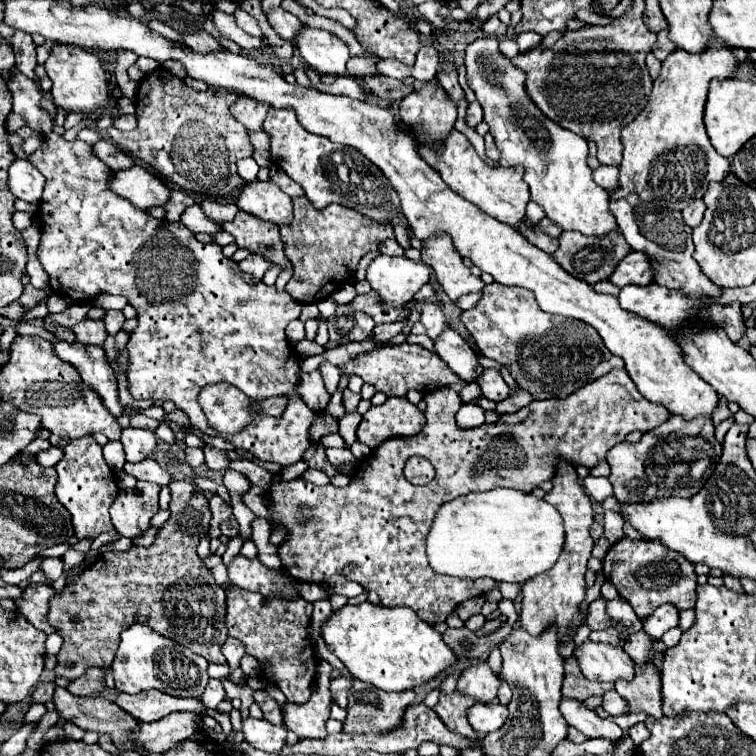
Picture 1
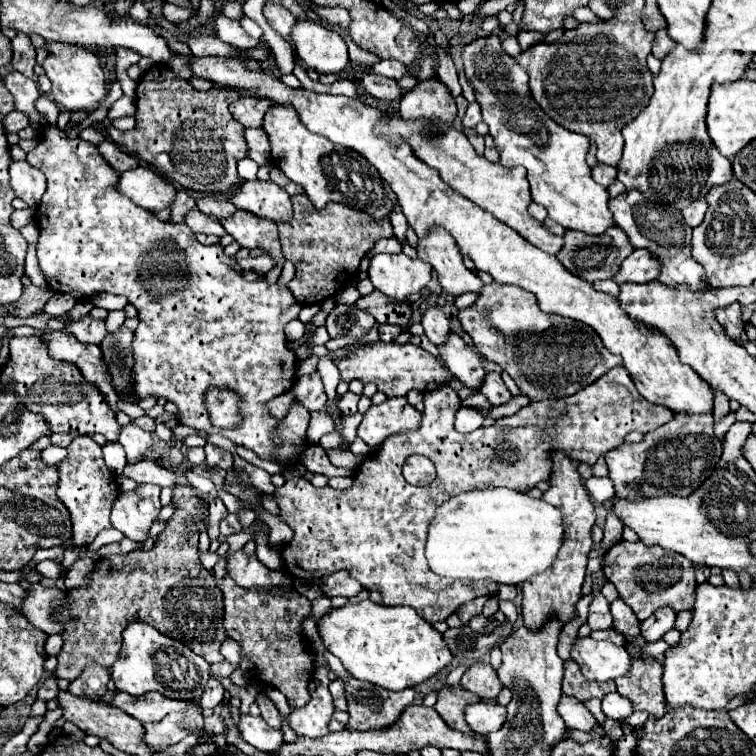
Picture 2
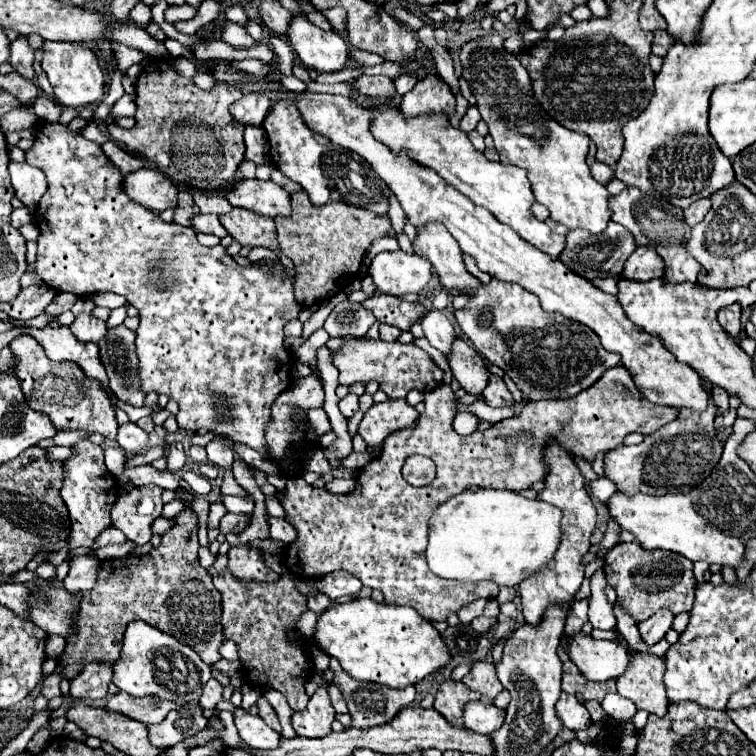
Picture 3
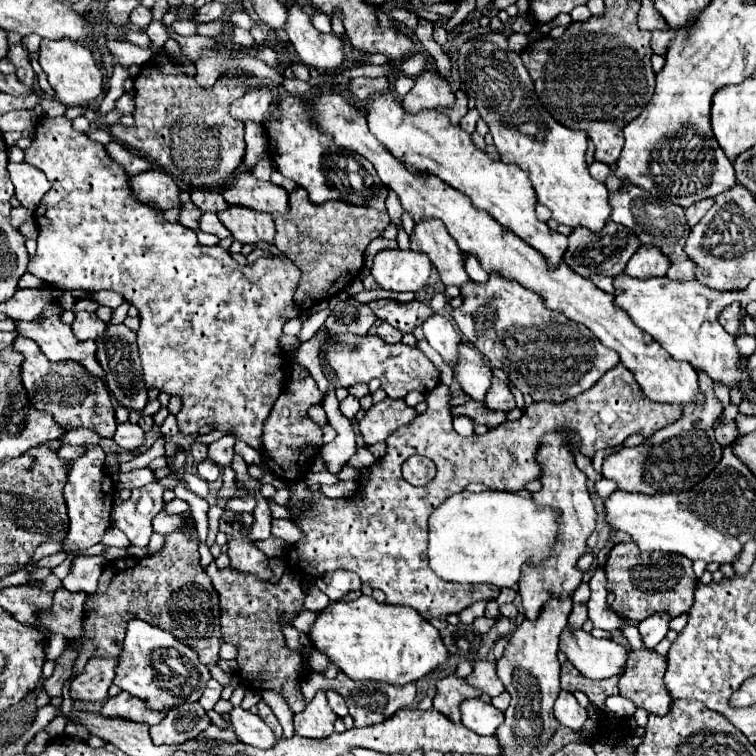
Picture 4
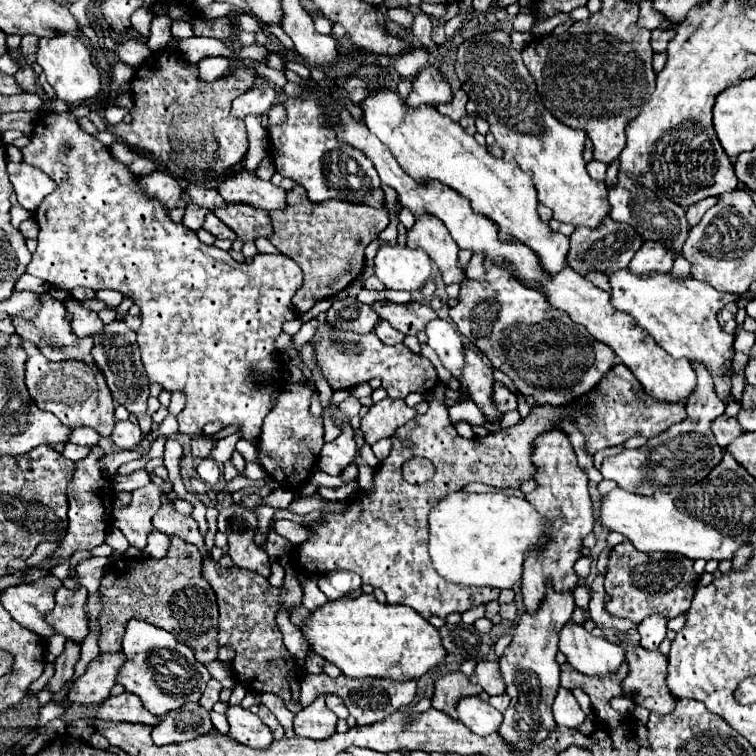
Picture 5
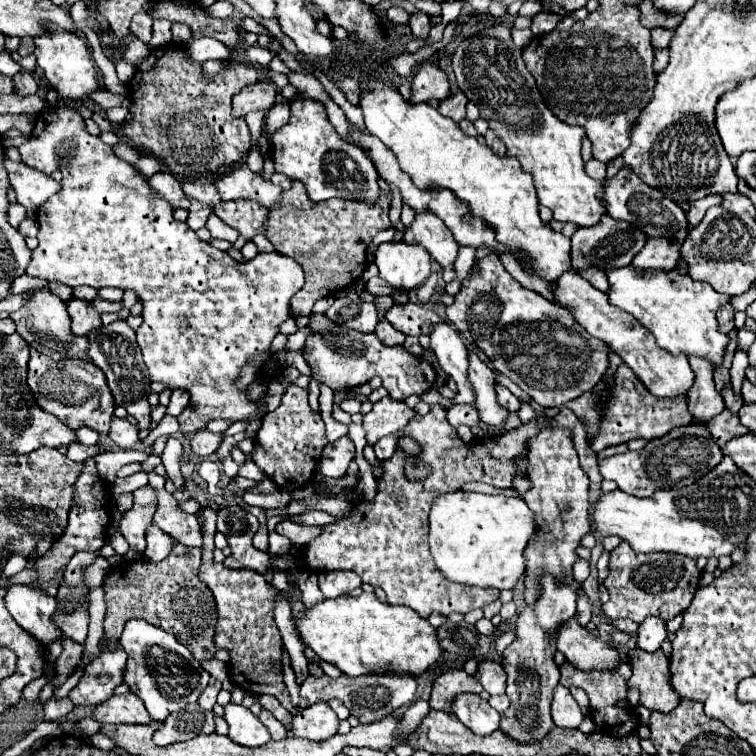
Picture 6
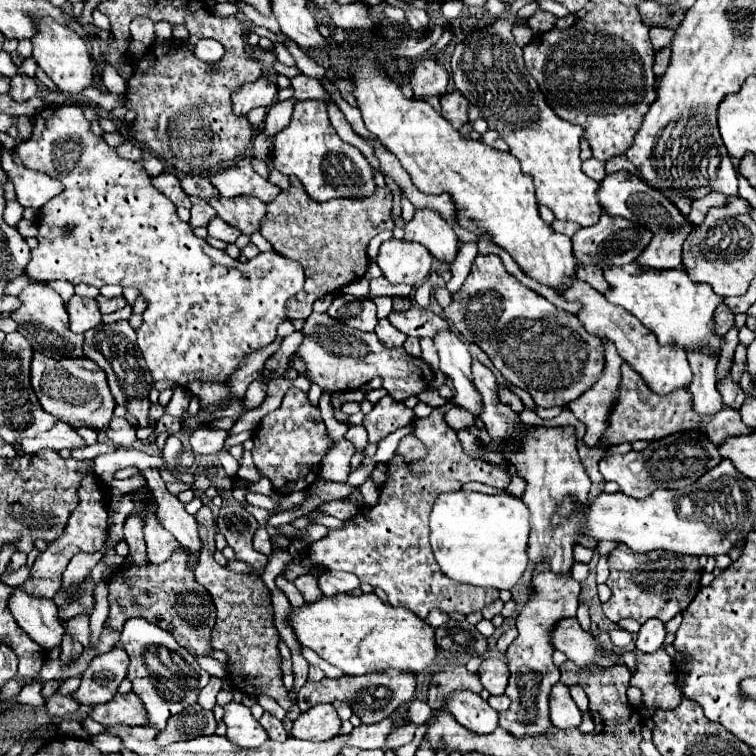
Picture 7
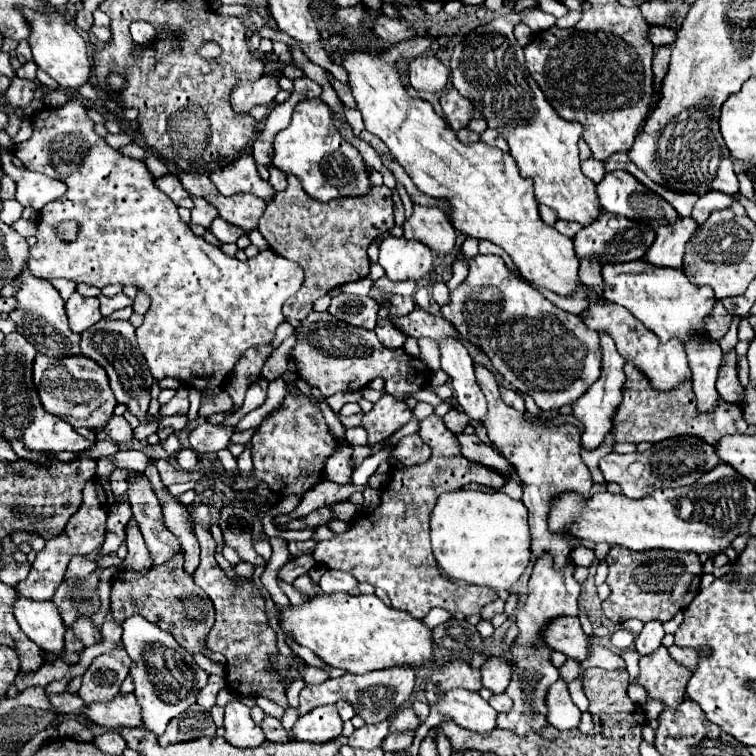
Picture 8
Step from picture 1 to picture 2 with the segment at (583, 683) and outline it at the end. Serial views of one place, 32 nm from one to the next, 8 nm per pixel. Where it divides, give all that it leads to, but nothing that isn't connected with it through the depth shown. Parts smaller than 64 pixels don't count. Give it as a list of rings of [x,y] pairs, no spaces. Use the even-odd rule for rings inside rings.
[[[572,660],[564,662],[564,682],[562,682],[564,694],[585,702],[591,698],[602,698],[604,694],[614,690],[616,690],[614,682],[590,682],[582,676],[576,662]]]

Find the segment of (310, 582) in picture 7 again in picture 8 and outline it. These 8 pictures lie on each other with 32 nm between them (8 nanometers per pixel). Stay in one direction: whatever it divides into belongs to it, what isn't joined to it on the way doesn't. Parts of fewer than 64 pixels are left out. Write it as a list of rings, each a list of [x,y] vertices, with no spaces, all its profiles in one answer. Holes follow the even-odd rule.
[[[300,576],[300,578],[296,580],[296,588],[298,588],[302,594],[306,594],[308,598],[314,598],[314,596],[318,594],[318,586],[312,582],[310,576]]]

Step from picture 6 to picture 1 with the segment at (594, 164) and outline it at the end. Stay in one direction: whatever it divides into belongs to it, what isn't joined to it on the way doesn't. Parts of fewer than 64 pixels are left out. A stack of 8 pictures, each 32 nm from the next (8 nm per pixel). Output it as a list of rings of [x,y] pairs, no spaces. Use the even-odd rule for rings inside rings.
[[[600,166],[594,170],[594,182],[598,186],[604,186],[604,190],[612,192],[618,186],[618,168],[616,166]]]

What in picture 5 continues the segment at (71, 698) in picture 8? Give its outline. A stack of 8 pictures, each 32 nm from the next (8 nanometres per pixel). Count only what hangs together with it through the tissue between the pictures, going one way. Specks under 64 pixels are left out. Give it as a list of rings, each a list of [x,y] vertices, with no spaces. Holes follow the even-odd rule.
[[[48,702],[46,706],[40,708],[40,718],[38,718],[38,726],[34,730],[38,730],[40,726],[48,724],[50,720],[54,718],[60,718],[64,714],[64,704],[54,704],[54,702]]]

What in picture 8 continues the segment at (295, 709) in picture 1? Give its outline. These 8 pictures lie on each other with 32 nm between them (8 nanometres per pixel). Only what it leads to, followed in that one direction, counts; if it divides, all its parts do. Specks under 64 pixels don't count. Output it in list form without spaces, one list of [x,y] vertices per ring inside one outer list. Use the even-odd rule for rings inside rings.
[[[318,706],[300,716],[292,728],[294,738],[308,742],[322,742],[338,738],[342,732],[342,720],[336,706]]]

